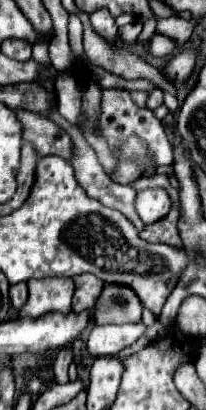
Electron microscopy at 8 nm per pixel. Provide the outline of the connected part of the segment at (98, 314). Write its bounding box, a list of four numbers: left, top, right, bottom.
[93,284,143,324]

